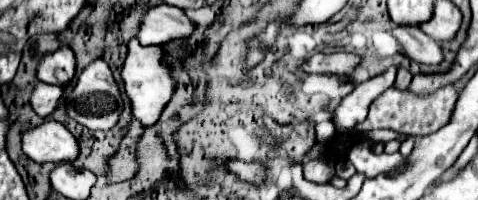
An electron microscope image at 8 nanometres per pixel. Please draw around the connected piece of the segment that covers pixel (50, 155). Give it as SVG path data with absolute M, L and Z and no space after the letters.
M44 119L44 123L24 129L22 151L36 163L74 161L78 155L78 141L62 123Z

